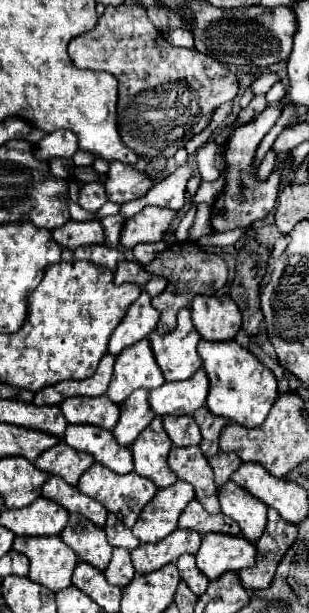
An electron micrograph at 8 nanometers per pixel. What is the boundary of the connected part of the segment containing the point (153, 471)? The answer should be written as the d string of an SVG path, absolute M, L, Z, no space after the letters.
M155 417L131 447L135 473L149 477L157 487L173 485L177 481L177 475L167 465L169 449L171 449L169 435L161 425L161 417Z

